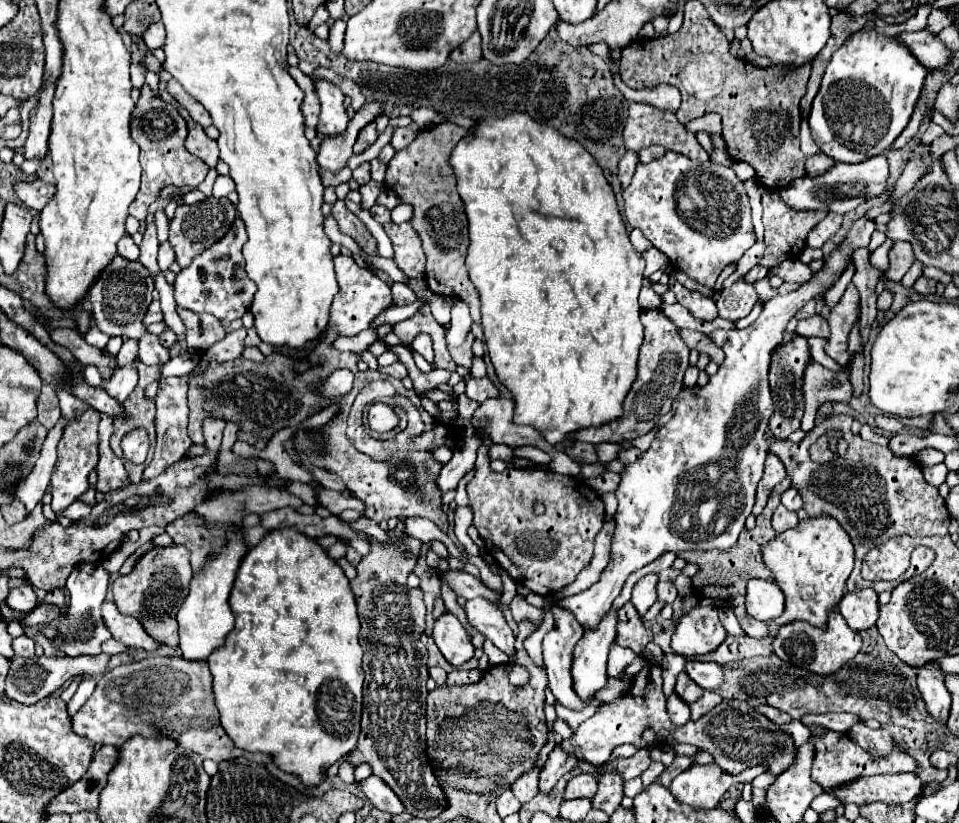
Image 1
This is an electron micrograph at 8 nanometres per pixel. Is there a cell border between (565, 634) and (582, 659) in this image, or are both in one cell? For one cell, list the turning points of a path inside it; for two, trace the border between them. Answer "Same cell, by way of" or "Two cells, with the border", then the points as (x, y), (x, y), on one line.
Two cells, with the border (584, 631), (583, 637), (577, 642), (572, 653), (571, 678), (573, 679), (573, 688), (576, 695), (581, 700), (589, 701)

